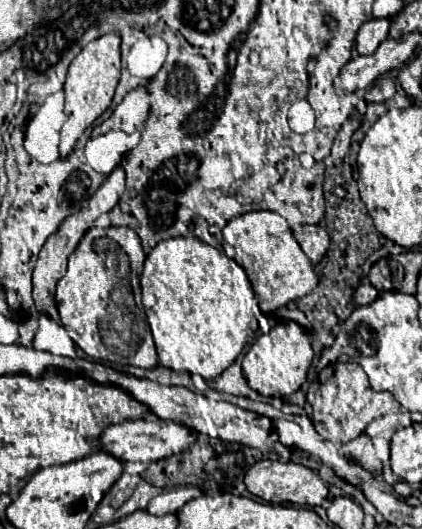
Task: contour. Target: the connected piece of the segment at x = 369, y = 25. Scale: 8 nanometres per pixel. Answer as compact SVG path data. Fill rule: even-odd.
M374 18L366 22L356 38L356 50L358 54L372 54L382 40L386 40L390 30L390 20L388 18Z

